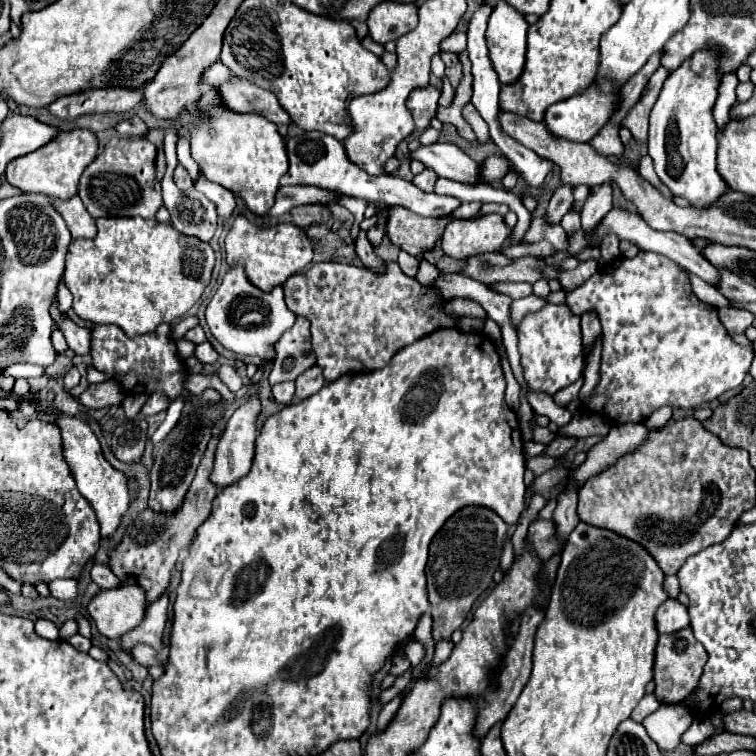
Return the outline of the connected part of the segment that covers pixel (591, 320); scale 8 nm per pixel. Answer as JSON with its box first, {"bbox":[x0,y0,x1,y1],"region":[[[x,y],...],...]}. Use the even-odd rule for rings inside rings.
{"bbox":[581,311,601,351],"region":[[[587,311],[581,315],[581,331],[583,331],[583,345],[589,351],[597,335],[601,335],[601,321],[595,311]]]}

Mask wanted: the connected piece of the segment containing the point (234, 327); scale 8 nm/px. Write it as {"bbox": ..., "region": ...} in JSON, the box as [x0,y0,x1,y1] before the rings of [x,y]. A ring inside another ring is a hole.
{"bbox":[205,267,297,359],"region":[[[231,267],[227,271],[221,287],[207,305],[205,317],[211,333],[223,347],[243,357],[257,355],[261,359],[275,357],[273,343],[297,321],[297,315],[293,315],[293,311],[289,311],[289,307],[285,305],[283,291],[259,291],[259,287],[253,287],[253,283],[245,279],[243,267]]]}

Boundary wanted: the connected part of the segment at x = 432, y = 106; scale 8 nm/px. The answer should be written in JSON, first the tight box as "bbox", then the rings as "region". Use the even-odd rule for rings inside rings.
{"bbox":[407,85,441,133],"region":[[[433,85],[419,87],[409,95],[407,107],[409,107],[409,111],[413,115],[413,121],[415,121],[415,133],[421,133],[429,127],[429,121],[437,111],[439,95],[441,93]]]}

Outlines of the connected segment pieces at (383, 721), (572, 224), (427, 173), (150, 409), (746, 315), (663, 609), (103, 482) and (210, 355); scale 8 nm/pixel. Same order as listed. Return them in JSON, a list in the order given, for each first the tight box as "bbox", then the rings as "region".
[{"bbox":[377,697,401,729],"region":[[[395,697],[395,699],[392,699],[383,706],[378,717],[377,729],[385,729],[385,727],[387,727],[391,719],[395,716],[395,713],[397,713],[397,709],[399,709],[400,705],[401,699]]]},{"bbox":[561,209,581,233],"region":[[[571,209],[571,211],[561,219],[561,225],[563,225],[563,229],[565,229],[567,233],[569,233],[569,231],[575,231],[579,223],[581,223],[581,213],[579,213],[577,209]]]},{"bbox":[413,169,437,193],"region":[[[425,169],[421,175],[415,175],[415,177],[413,177],[413,183],[415,183],[421,191],[427,191],[427,193],[433,191],[435,181],[437,181],[437,175],[435,175],[431,169]]]},{"bbox":[139,393,169,417],"region":[[[153,393],[153,395],[149,395],[147,403],[141,407],[139,415],[143,415],[143,417],[147,417],[147,415],[155,415],[155,413],[159,413],[159,411],[165,411],[167,407],[169,407],[169,401],[165,399],[165,395],[161,395],[161,393]]]},{"bbox":[719,307,755,335],"region":[[[725,307],[725,309],[719,309],[719,319],[723,321],[723,325],[727,327],[729,333],[739,333],[739,335],[745,335],[747,327],[753,325],[755,321],[755,315],[745,311],[745,309],[735,309],[735,307]]]},{"bbox":[655,599,689,633],"region":[[[667,599],[657,609],[655,621],[657,621],[659,633],[673,633],[673,631],[685,629],[689,625],[689,611],[677,599]]]},{"bbox":[57,415,129,539],"region":[[[61,415],[57,419],[57,425],[61,427],[63,455],[65,455],[67,463],[69,463],[69,467],[73,469],[73,475],[75,475],[75,481],[77,481],[77,489],[91,503],[91,507],[95,509],[97,521],[101,525],[101,537],[109,539],[119,529],[123,513],[127,513],[127,509],[129,509],[127,479],[125,479],[125,475],[121,471],[111,467],[109,461],[103,457],[101,445],[99,445],[95,433],[89,429],[87,423],[83,423],[79,417]]]},{"bbox":[195,341,219,363],"region":[[[205,341],[205,343],[197,345],[195,357],[197,357],[199,361],[203,361],[203,363],[215,363],[215,361],[219,359],[219,353],[215,351],[215,347],[213,347],[209,341]]]}]

